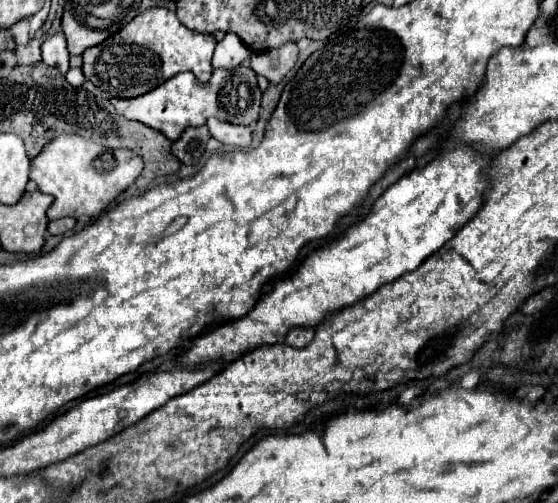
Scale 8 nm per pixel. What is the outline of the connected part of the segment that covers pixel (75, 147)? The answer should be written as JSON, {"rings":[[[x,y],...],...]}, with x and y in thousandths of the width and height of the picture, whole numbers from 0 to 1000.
{"rings":[[[108,268],[79,288],[68,312],[57,316],[54,356],[65,360],[75,384],[97,392],[97,404],[86,416],[86,435],[140,435],[147,427],[176,431],[226,372],[244,360],[254,336],[258,320],[237,300],[194,296],[143,268]]]}

